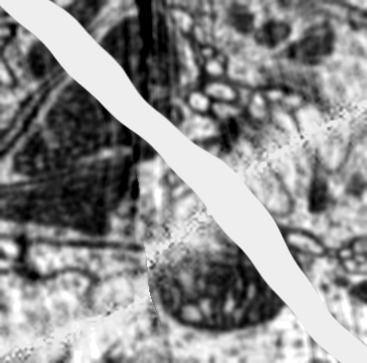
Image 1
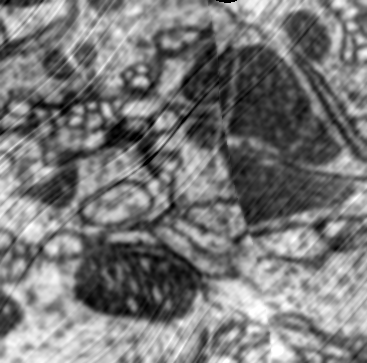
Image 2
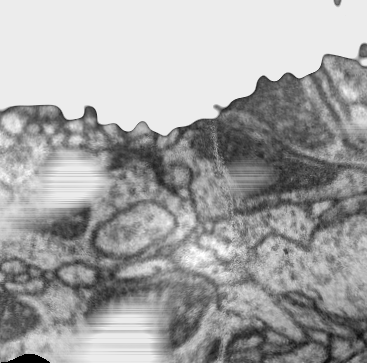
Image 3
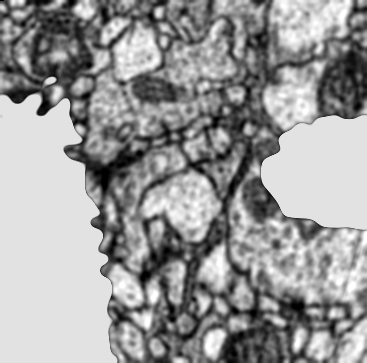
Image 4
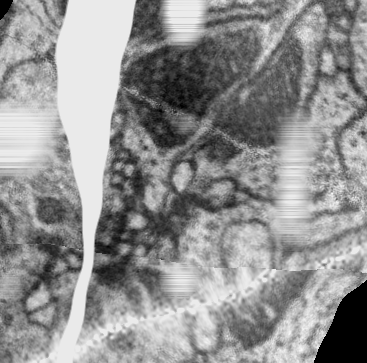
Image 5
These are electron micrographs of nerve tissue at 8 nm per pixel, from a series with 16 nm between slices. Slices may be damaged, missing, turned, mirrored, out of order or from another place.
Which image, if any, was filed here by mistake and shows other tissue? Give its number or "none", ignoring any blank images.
4

